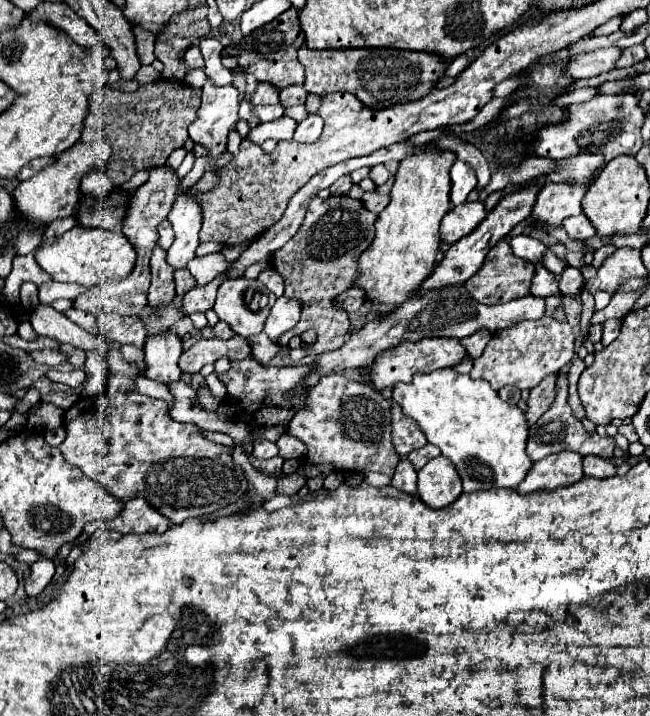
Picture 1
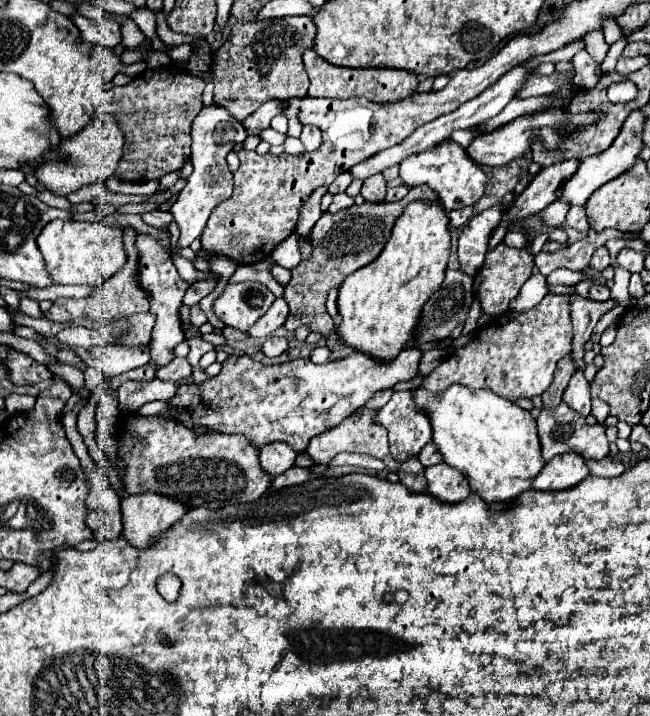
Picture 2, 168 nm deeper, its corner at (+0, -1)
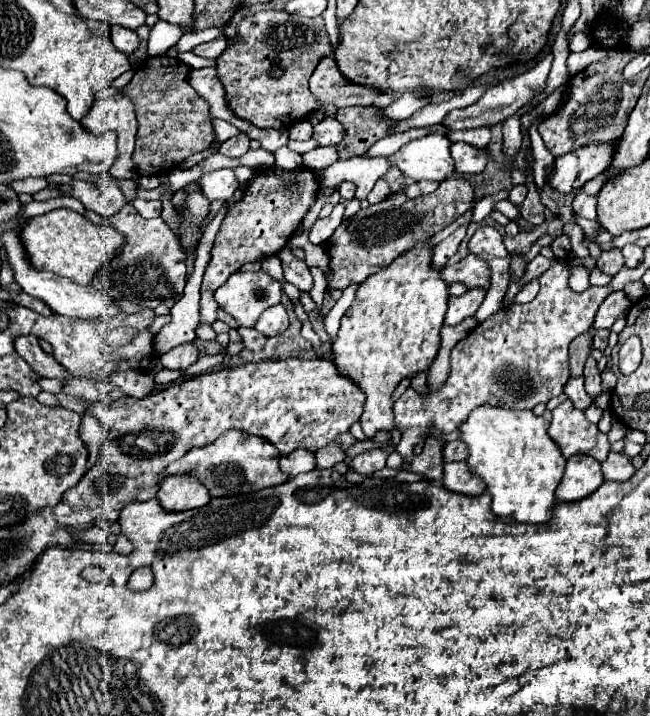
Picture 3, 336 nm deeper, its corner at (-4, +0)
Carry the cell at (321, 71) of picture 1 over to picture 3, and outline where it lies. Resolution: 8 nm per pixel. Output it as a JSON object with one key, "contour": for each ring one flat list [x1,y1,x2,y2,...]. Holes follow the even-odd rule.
{"contour":[[329,56,319,62,315,74,309,80,311,92,319,98,319,102,341,106,371,106,379,96,377,90,367,90,363,86,351,86,337,68,337,62]]}

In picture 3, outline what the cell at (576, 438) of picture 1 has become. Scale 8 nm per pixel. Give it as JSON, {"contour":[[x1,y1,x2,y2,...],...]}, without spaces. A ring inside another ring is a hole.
{"contour":[[565,400,553,410,549,436,559,444,565,458,571,458,573,454,587,454,603,462,609,454,607,434,599,432,597,424,591,424,571,400]]}

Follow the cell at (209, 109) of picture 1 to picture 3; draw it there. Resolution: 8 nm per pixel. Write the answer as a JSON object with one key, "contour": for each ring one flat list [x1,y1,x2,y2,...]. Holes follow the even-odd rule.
{"contour":[[219,169,211,174,203,174,199,178,203,194,213,202,213,200,229,200,235,190,239,188,239,180,233,169]]}

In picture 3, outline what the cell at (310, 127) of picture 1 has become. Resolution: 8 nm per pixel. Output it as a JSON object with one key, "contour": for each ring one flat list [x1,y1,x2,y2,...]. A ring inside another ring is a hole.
{"contour":[[329,114,329,116,323,118,321,124,315,126,313,138,321,146,335,146,335,144,339,144,345,138,345,128,343,128,343,124,333,114]]}

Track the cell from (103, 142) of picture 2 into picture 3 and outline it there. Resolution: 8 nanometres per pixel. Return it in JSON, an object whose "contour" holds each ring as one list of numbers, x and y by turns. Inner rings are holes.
{"contour":[[117,92,115,96,109,96,105,100,95,100,87,116,81,120,81,124,91,134,103,134,107,130,115,130,119,134,117,138,119,162,113,166,113,176,123,180,135,180,139,176,131,160,137,134,137,118,135,118,135,106,127,96]]}

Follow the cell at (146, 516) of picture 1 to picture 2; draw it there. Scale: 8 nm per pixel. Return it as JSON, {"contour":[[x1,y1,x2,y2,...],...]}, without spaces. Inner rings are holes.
{"contour":[[127,495,121,501,121,513,123,539,135,547,151,547,159,535,165,535,177,521,181,521,181,517,187,513,187,507,183,507,183,503,175,503,173,499,163,499,163,495]]}

